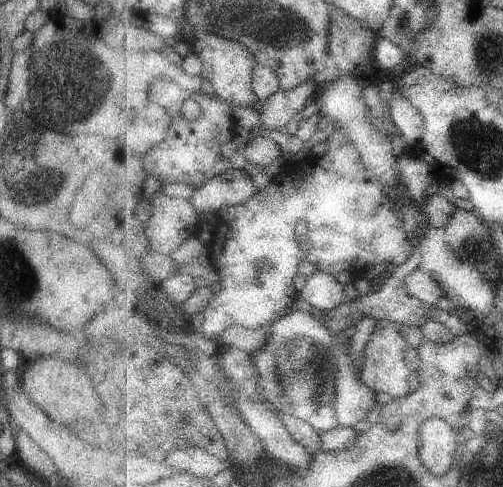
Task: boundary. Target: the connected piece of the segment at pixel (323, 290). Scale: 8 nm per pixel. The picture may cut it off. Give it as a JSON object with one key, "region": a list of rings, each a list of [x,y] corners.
{"region":[[[319,271],[312,274],[314,287],[305,279],[305,286],[301,288],[300,296],[312,307],[327,312],[337,308],[345,299],[343,285],[338,282],[333,274]]]}

